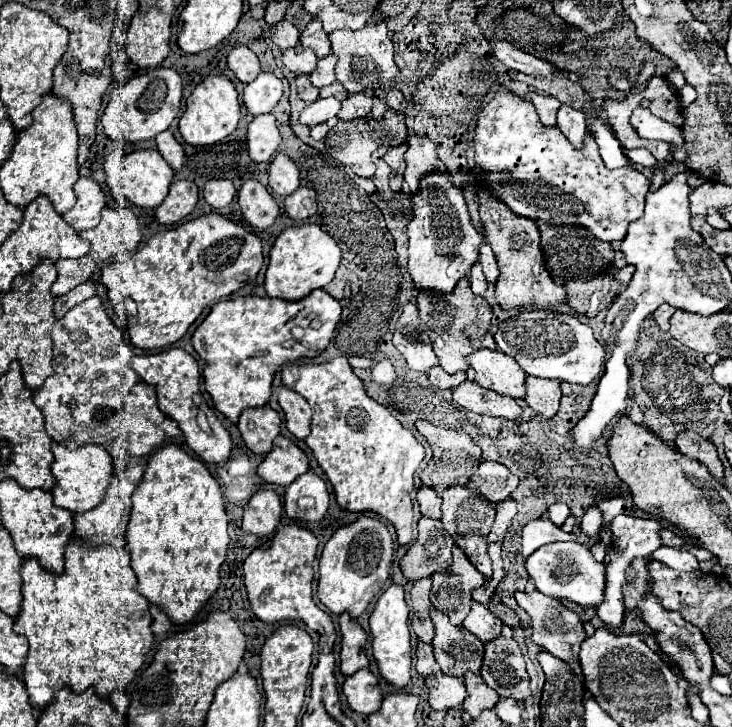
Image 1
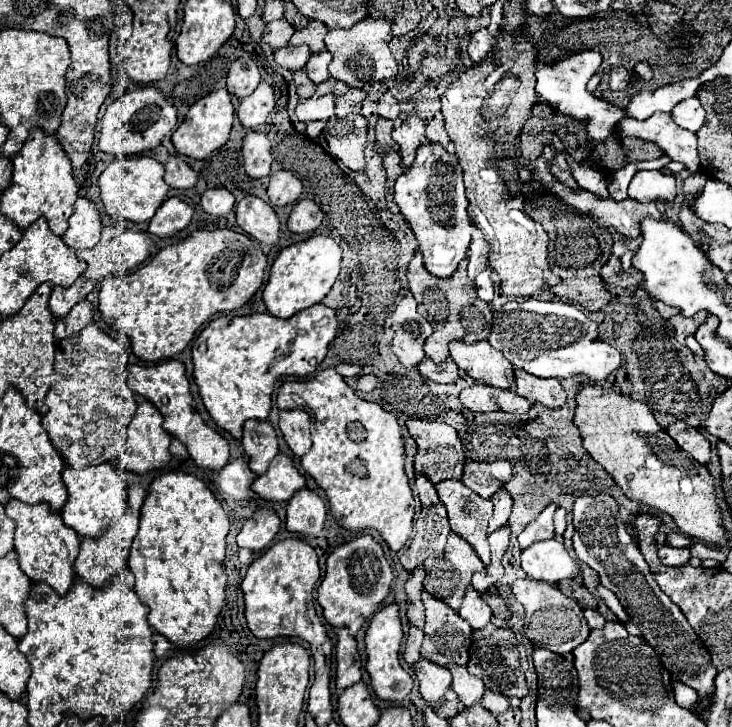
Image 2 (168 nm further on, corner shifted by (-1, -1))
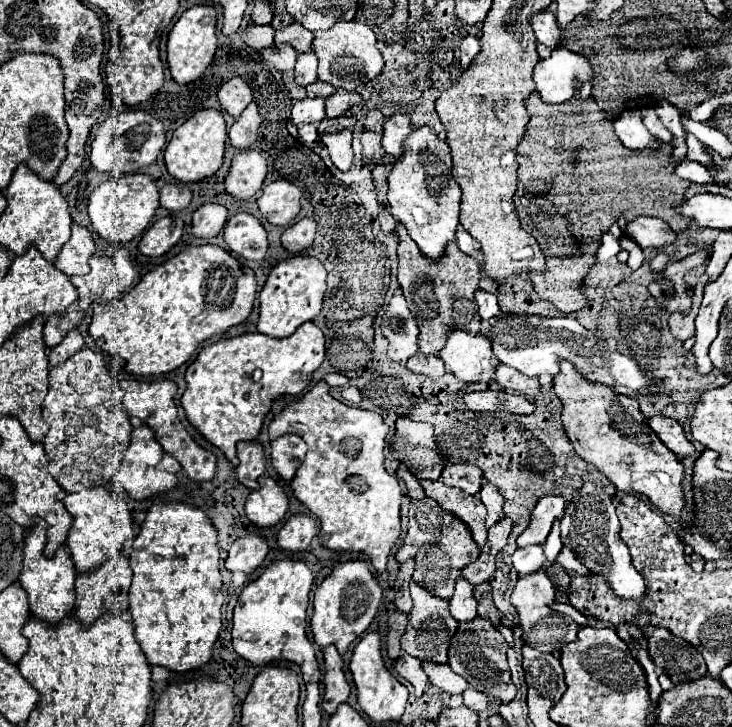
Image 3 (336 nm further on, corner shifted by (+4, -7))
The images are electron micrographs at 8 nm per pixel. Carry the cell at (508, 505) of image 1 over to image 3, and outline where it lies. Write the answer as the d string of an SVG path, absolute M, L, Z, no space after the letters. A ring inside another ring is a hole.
M483 483L479 499L487 507L487 529L489 529L503 517L503 503L505 501L503 501L503 495L497 491L497 487L491 483Z

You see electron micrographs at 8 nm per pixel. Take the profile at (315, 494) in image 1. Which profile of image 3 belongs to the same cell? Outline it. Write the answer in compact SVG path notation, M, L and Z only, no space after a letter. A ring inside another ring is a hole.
M297 513L291 515L281 527L277 535L277 543L285 551L305 551L311 539L315 537L315 533L317 533L315 521L305 513Z

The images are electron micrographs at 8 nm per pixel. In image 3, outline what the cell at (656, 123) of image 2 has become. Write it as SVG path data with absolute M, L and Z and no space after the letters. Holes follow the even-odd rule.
M653 107L643 109L643 123L645 123L647 131L649 131L653 137L661 139L663 143L673 145L673 135L671 135L663 125L661 125L661 121L659 121L659 117L657 117L657 113L655 113L655 109L653 109Z

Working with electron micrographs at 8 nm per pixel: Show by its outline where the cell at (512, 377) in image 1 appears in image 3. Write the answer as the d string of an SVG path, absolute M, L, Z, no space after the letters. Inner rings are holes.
M453 331L439 353L445 367L465 383L489 383L497 371L499 359L491 351L491 343L483 335Z

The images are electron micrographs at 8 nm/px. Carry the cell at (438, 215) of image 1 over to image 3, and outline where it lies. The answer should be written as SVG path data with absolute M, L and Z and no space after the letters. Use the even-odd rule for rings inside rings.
M421 127L411 131L411 135L403 141L403 157L395 163L389 175L387 199L393 217L405 225L421 253L435 261L445 257L447 243L455 241L455 231L459 225L461 189L453 179L451 169L449 145L429 127Z

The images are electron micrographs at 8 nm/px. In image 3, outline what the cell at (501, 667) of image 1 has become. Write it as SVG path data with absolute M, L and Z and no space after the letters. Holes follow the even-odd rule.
M473 619L469 623L459 623L457 633L451 639L449 647L449 665L455 673L469 681L469 685L501 703L511 703L517 695L517 687L511 681L511 671L507 665L507 641L503 635L487 621L487 619Z

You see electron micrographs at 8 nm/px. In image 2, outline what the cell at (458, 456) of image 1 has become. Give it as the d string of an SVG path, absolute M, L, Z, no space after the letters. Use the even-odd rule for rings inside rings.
M408 419L406 421L410 437L416 441L418 453L414 459L414 469L416 473L426 475L434 485L446 479L460 479L462 477L462 465L464 465L464 447L454 431L444 421L430 421L430 419Z

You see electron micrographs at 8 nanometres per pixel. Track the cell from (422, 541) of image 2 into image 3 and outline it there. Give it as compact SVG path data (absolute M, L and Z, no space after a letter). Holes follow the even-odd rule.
M429 497L411 503L409 529L403 539L403 545L395 553L395 559L399 563L407 563L409 559L415 559L421 545L433 543L433 539L437 539L437 535L441 533L441 515L443 509L437 505L437 501Z

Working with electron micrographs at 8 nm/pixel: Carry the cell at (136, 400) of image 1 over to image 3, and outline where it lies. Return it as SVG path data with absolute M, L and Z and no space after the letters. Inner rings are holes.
M147 425L135 427L135 429L131 431L128 444L124 443L123 445L125 445L125 451L123 451L121 461L119 461L120 467L116 473L116 479L119 479L121 487L123 487L133 499L147 499L147 497L165 493L167 489L173 489L173 487L177 485L177 477L175 477L175 475L157 469L159 461L163 459L163 449L161 449L161 445L157 443L157 439L155 439L151 427L147 427Z

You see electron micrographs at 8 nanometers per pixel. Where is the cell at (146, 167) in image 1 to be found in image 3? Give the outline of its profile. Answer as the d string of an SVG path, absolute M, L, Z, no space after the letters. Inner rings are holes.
M133 173L133 175L123 175L123 177L111 177L105 183L101 183L89 195L87 209L89 209L89 219L91 219L93 229L103 239L113 241L113 243L127 243L149 227L157 207L159 207L159 189L153 177L143 175L143 173Z

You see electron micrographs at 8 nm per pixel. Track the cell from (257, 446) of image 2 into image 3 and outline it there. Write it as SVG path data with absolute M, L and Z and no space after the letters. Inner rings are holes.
M241 441L237 443L237 455L239 455L239 467L237 467L237 479L249 487L257 489L257 479L263 475L267 459L263 445L259 441Z

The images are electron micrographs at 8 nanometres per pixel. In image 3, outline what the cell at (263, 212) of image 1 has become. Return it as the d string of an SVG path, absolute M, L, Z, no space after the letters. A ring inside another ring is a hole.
M235 213L227 221L223 235L229 249L245 259L257 261L257 259L263 259L267 253L267 247L269 247L267 231L261 225L261 221L251 213Z

